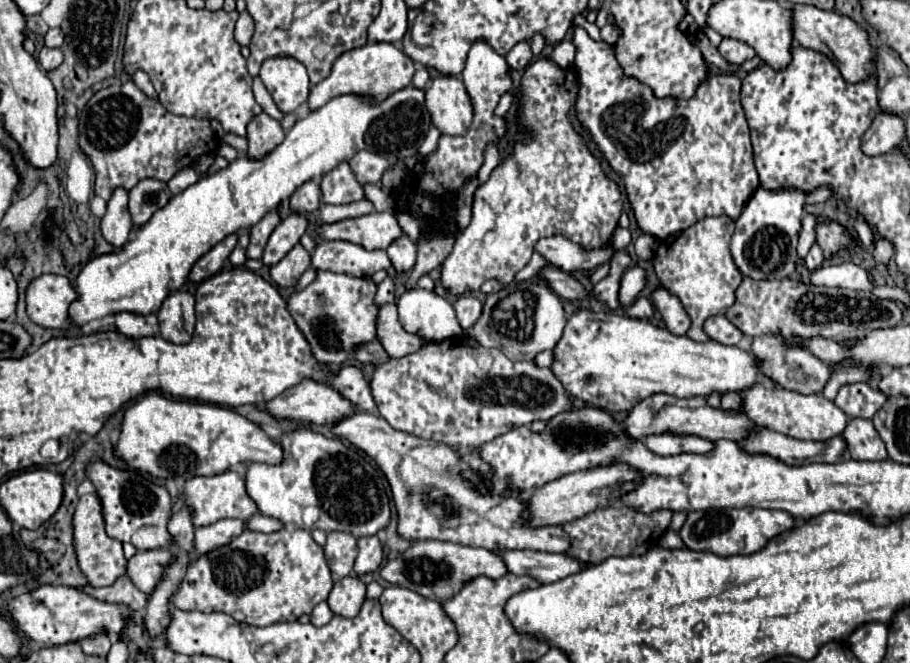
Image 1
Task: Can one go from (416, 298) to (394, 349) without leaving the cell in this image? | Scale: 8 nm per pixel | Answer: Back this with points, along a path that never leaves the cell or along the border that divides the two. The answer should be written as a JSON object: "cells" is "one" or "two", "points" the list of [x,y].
{"cells":"two","points":[[395,301],[398,309],[398,320],[401,322],[403,329],[405,329],[407,333],[417,335],[417,337],[423,339],[425,343]]}

